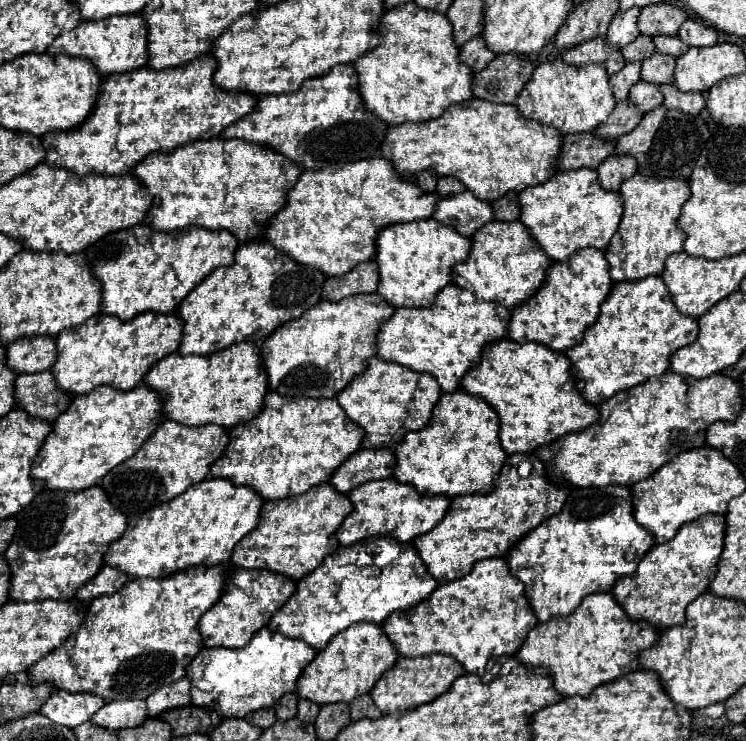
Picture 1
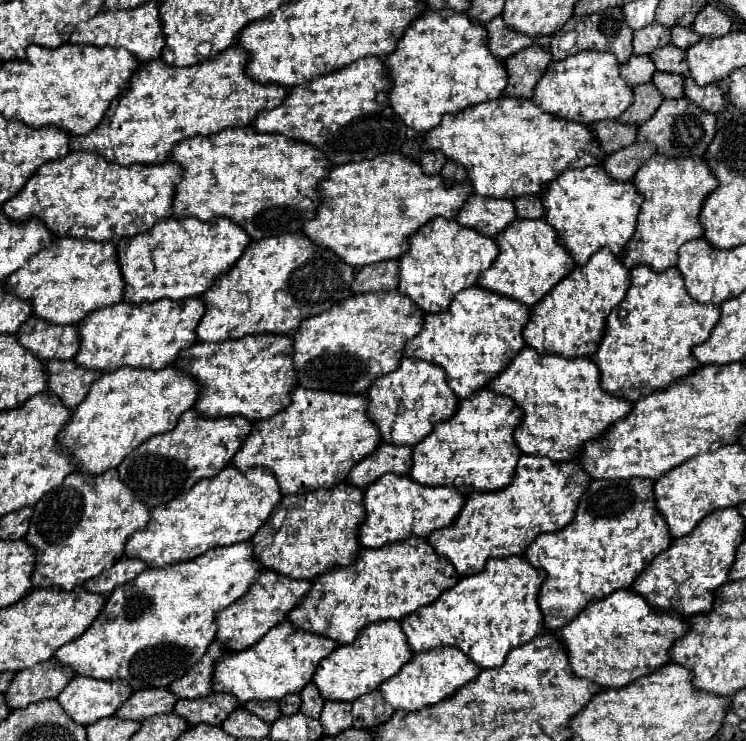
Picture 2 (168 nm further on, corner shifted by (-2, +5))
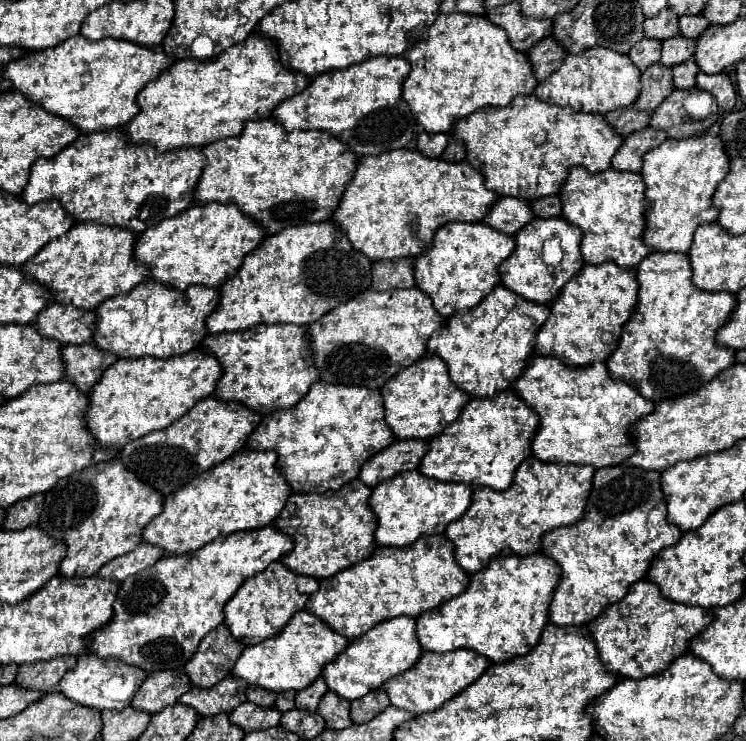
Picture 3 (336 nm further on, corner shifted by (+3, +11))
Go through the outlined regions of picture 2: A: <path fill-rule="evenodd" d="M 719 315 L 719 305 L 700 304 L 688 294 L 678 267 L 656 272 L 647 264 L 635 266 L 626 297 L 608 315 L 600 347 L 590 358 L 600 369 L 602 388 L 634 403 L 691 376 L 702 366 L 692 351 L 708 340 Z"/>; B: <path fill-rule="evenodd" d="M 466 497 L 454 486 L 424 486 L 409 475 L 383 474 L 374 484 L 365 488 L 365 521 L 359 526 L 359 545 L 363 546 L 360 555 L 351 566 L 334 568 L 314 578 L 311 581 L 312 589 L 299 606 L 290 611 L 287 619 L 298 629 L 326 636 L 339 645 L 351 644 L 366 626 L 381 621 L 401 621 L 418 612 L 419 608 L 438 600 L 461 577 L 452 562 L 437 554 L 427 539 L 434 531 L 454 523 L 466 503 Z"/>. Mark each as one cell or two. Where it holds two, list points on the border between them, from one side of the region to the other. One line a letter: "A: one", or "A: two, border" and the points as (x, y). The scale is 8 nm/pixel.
A: one
B: two, border (426, 539), (413, 536), (385, 543), (381, 547), (363, 548)

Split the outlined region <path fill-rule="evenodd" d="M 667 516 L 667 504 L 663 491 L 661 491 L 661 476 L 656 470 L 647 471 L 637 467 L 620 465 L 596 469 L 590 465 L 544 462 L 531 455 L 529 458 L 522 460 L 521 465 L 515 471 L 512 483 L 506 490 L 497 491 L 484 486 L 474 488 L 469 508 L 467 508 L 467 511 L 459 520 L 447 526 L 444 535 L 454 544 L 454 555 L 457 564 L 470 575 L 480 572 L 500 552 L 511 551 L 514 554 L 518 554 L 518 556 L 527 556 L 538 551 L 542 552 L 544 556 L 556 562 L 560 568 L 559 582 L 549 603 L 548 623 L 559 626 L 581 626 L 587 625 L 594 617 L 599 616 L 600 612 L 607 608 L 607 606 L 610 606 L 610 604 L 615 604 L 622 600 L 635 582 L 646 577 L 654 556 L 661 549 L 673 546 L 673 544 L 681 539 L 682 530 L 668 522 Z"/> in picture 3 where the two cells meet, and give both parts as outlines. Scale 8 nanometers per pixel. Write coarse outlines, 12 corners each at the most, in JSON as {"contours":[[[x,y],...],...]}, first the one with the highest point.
{"contours":[[[522,460],[509,488],[474,488],[447,526],[455,560],[540,551],[576,524],[596,468]],[[596,469],[541,535],[548,623],[587,625],[681,539],[656,470]]]}

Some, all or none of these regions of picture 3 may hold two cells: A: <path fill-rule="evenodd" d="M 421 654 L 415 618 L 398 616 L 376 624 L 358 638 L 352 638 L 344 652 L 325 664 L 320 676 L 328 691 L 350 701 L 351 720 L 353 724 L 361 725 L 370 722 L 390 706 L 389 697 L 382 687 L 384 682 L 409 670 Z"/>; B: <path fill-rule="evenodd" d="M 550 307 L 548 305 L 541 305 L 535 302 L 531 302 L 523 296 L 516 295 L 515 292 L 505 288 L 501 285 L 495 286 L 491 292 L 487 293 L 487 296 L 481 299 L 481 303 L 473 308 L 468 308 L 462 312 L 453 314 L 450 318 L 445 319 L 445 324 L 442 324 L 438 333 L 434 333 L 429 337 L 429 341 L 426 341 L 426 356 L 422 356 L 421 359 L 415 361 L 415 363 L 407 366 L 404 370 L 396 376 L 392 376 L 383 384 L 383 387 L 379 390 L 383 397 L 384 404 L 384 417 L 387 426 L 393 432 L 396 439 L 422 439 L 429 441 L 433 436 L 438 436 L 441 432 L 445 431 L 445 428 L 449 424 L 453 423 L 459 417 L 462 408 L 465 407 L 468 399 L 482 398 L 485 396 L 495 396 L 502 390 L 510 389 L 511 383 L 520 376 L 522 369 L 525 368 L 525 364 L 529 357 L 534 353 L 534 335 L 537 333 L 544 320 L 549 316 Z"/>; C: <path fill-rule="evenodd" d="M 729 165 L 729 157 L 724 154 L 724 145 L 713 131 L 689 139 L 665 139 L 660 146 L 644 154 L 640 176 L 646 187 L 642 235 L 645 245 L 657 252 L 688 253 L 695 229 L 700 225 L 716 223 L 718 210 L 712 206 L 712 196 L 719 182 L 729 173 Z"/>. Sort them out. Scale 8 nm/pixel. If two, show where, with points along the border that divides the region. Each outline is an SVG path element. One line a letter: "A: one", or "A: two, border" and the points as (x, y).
A: two, border (381, 687), (370, 689), (362, 696), (350, 701)
B: two, border (427, 354), (436, 355), (446, 365), (449, 378), (472, 397)
C: one

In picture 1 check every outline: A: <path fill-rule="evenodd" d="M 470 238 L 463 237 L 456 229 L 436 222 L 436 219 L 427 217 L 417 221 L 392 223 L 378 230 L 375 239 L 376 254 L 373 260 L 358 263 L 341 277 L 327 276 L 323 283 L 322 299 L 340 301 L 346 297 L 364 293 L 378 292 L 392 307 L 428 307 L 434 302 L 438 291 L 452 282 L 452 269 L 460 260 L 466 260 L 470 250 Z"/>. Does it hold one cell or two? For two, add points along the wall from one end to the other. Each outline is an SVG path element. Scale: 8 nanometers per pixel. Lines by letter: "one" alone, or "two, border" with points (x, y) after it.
A: two, border (373, 259), (378, 275), (377, 291)

